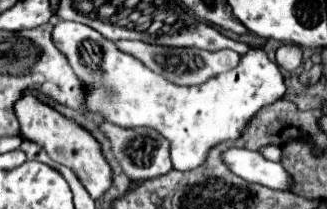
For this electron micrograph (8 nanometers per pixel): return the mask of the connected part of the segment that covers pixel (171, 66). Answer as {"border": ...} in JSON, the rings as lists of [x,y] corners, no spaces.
{"border":[[[117,41],[117,47],[123,53],[129,53],[137,57],[143,65],[147,65],[151,71],[163,75],[171,83],[201,83],[207,81],[223,71],[229,71],[239,63],[239,55],[229,49],[221,51],[203,51],[203,49],[177,49],[177,47],[159,47],[159,45],[149,45],[143,41]]]}

